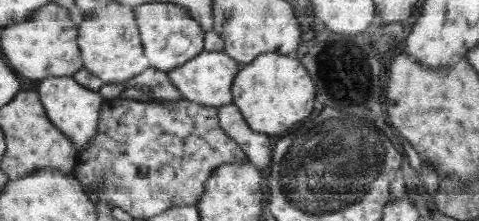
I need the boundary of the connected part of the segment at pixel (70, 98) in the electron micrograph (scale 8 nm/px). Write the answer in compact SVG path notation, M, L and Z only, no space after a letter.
M52 78L38 82L38 92L44 96L44 108L48 108L48 116L56 120L56 128L64 128L67 136L76 140L79 153L87 151L89 143L98 134L99 115L102 114L104 97L98 91L80 85L72 78Z

